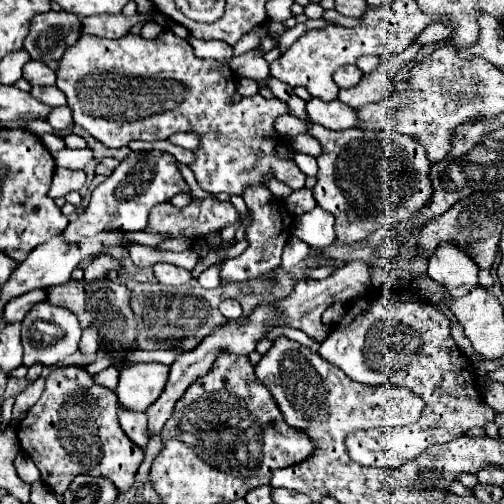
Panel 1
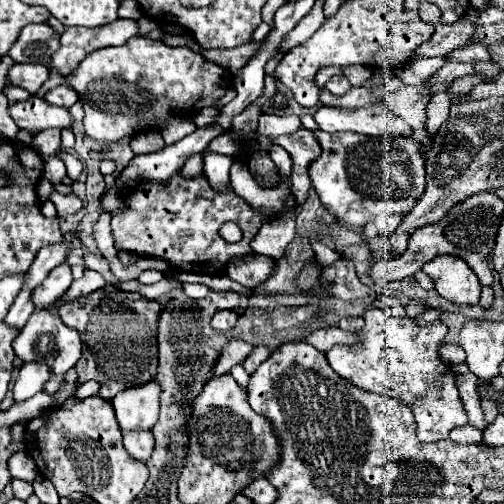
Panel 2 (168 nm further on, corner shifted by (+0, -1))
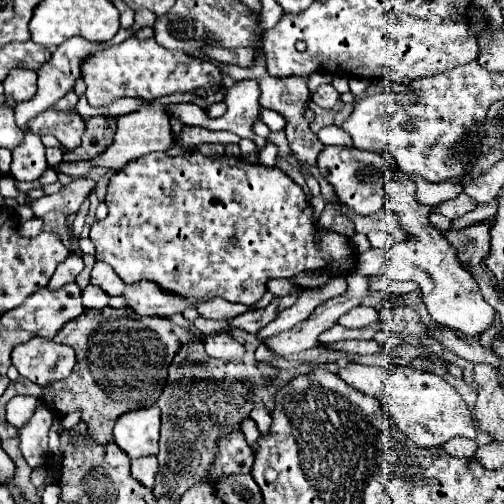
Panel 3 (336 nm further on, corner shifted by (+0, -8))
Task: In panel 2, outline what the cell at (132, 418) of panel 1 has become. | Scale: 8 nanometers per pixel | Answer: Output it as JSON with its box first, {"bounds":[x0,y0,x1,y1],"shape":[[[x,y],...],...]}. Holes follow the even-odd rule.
{"bounds":[122,431,154,461],"shape":[[[128,431],[122,433],[126,451],[140,461],[146,461],[154,449],[154,437],[150,431]]]}

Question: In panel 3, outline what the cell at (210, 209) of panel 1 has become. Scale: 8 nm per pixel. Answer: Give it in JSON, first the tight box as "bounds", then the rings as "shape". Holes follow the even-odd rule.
{"bounds":[90,152,356,306],"shape":[[[164,152],[142,156],[140,160],[128,164],[126,168],[122,168],[120,172],[116,172],[112,176],[112,180],[108,184],[108,194],[106,194],[106,206],[108,206],[108,216],[104,220],[96,220],[90,230],[90,240],[96,246],[96,260],[102,260],[108,266],[112,266],[112,270],[120,276],[120,280],[124,284],[136,284],[142,280],[150,280],[164,292],[182,296],[190,302],[208,302],[212,298],[224,298],[228,302],[252,306],[254,302],[258,302],[264,296],[266,282],[270,278],[292,278],[300,272],[326,272],[328,276],[356,272],[356,266],[352,266],[350,270],[342,270],[342,262],[346,258],[356,256],[356,252],[350,244],[350,238],[346,238],[344,234],[332,232],[332,230],[318,230],[318,224],[314,222],[314,208],[312,208],[312,204],[308,206],[308,198],[306,198],[304,190],[290,176],[286,176],[278,166],[250,164],[242,156],[228,156],[228,154],[204,156],[200,152],[190,152],[190,154],[176,156],[176,158],[170,158]]]}

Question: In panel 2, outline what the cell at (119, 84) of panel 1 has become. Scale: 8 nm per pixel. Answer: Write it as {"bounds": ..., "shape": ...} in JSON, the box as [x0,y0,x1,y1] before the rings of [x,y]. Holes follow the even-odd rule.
{"bounds":[66,37,232,143],"shape":[[[132,37],[120,47],[102,47],[88,53],[76,71],[66,77],[66,83],[78,93],[82,107],[86,111],[84,129],[86,135],[102,141],[102,143],[118,143],[124,137],[132,137],[140,133],[140,123],[148,123],[150,127],[156,125],[156,115],[168,113],[168,117],[192,117],[200,109],[216,105],[226,89],[232,83],[232,75],[222,65],[200,57],[200,53],[192,51],[190,47],[168,47],[162,41],[148,39],[148,37]]]}

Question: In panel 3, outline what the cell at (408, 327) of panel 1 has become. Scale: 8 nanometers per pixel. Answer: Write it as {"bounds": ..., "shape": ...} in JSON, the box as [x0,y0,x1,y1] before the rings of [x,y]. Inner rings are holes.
{"bounds":[338,364,476,448],"shape":[[[350,364],[348,368],[340,370],[338,376],[352,388],[384,400],[398,430],[420,448],[442,446],[454,436],[470,440],[476,438],[476,424],[462,396],[440,376],[424,374],[412,368],[376,368],[362,364]]]}

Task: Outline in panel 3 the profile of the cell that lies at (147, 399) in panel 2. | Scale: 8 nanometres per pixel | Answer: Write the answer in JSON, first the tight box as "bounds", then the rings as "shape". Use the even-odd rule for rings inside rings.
{"bounds":[114,408,160,460],"shape":[[[142,408],[134,412],[126,412],[116,420],[114,426],[114,442],[116,446],[130,456],[130,460],[142,456],[158,454],[158,438],[160,438],[160,408]]]}

